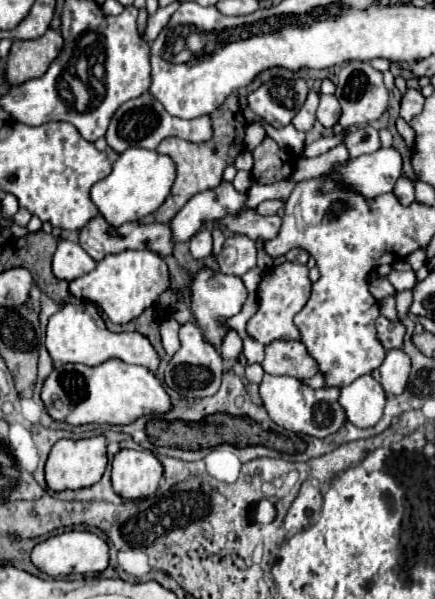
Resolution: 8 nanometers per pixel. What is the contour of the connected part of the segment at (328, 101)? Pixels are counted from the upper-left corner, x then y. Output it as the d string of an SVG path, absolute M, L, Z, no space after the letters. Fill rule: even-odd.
M320 96L320 106L316 110L316 118L322 126L326 128L332 128L338 118L340 118L340 104L336 100L336 96Z

